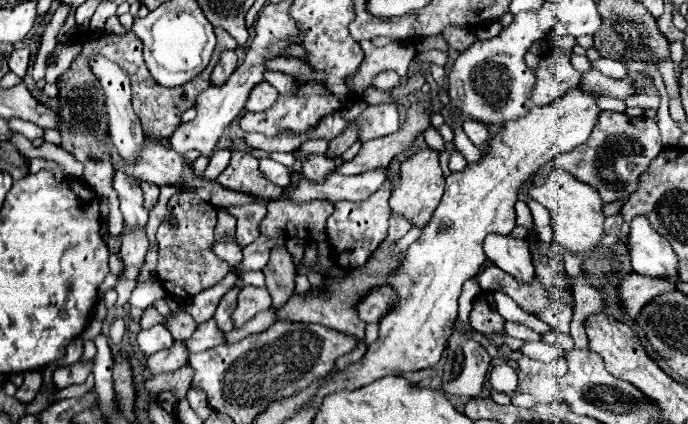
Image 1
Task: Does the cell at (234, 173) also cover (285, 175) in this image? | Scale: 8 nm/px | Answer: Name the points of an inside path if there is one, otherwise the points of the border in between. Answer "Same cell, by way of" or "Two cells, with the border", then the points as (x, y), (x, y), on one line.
Two cells, with the border (260, 161), (260, 171), (263, 172), (263, 174), (274, 185), (280, 186), (283, 189)

